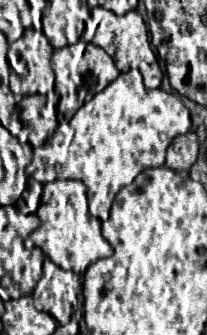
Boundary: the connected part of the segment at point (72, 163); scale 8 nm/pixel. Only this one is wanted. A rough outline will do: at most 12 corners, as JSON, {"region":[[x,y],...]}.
{"region":[[120,74],[34,150],[42,184],[82,178],[108,220],[118,190],[164,166],[180,98]]}

